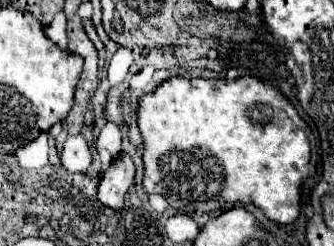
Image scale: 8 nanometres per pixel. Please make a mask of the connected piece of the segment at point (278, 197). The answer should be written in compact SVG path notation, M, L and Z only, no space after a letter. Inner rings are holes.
M171 77L139 99L137 113L145 143L143 187L147 193L163 195L171 207L187 215L195 211L215 211L217 201L225 201L253 203L261 207L271 221L281 225L289 225L299 217L301 185L315 175L315 163L311 161L311 129L289 99L273 85L257 77L239 77L235 81ZM247 113L269 113L269 121L253 121Z

